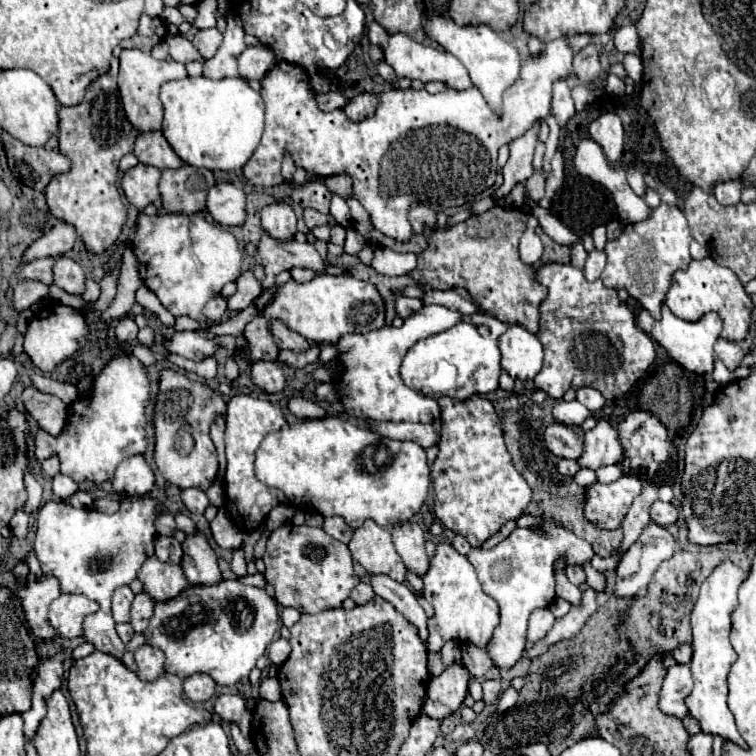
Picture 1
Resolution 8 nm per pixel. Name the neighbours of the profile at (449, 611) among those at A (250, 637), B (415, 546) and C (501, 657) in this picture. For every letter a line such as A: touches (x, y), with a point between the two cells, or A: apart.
A: apart
B: touches (428, 567)
C: touches (488, 595)

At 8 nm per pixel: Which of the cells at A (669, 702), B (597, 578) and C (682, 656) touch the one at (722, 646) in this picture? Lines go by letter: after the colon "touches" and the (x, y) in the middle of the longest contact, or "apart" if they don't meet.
A: touches (692, 689)
B: apart
C: touches (692, 652)

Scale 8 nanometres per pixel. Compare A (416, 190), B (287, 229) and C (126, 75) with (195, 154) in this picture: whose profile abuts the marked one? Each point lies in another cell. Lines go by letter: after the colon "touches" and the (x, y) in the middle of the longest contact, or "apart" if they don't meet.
A: touches (262, 132)
B: apart
C: touches (161, 101)

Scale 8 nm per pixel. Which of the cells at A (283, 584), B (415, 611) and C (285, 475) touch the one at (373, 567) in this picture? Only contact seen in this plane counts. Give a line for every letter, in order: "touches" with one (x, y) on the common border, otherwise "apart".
A: touches (350, 552)
B: touches (387, 575)
C: touches (374, 521)

